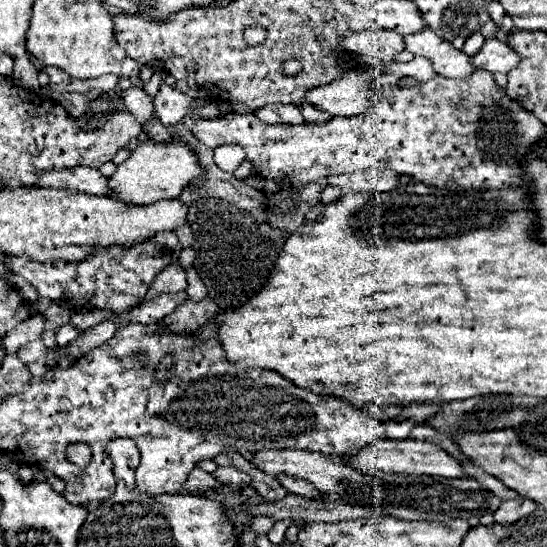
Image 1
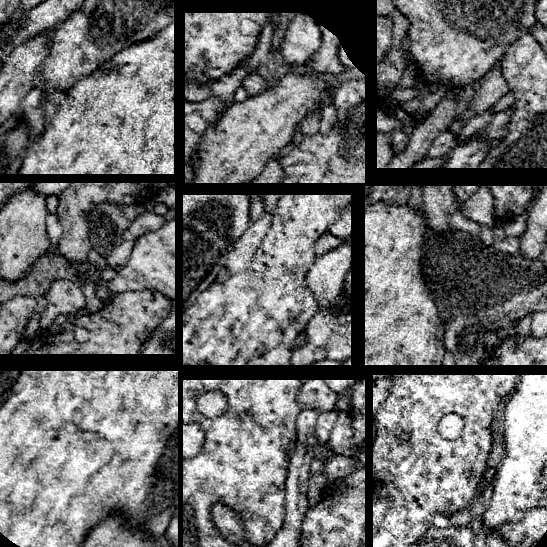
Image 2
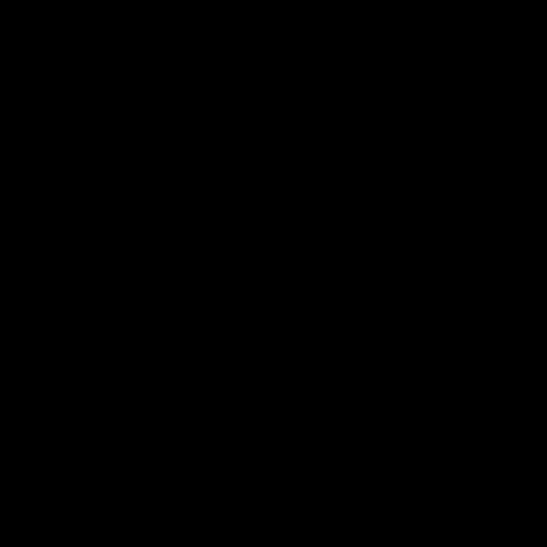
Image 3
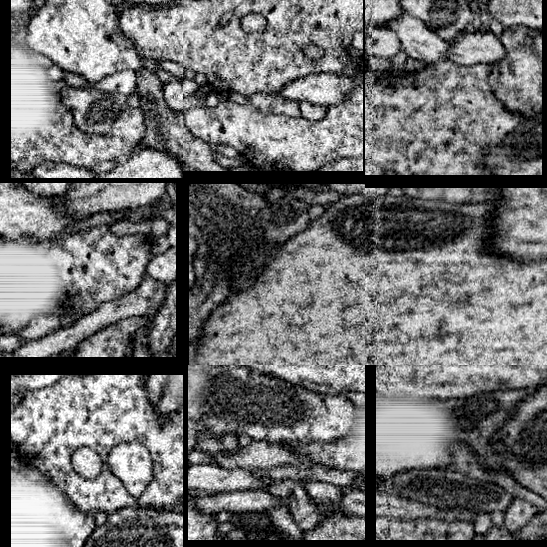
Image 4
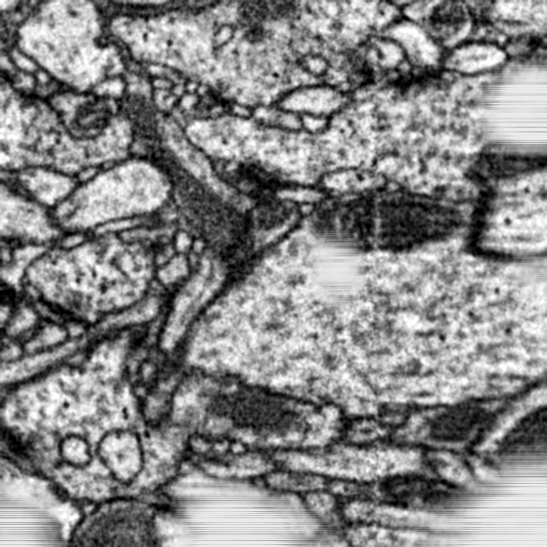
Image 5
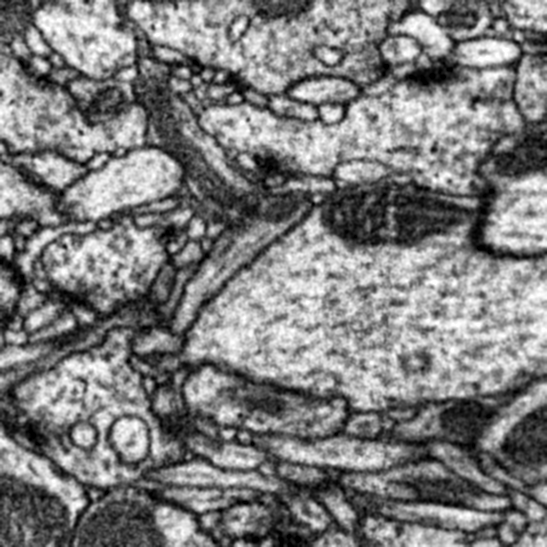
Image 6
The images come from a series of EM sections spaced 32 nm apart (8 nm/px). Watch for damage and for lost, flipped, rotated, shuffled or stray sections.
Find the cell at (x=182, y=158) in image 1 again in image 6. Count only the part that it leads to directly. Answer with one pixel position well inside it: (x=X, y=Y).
(x=147, y=175)

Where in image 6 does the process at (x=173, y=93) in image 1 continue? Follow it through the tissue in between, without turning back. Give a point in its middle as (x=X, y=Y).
(x=181, y=87)

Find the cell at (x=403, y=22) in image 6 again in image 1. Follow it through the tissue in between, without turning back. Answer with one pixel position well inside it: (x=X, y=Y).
(x=450, y=62)

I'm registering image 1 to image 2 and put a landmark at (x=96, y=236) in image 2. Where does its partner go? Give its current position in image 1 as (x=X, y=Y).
(x=103, y=115)

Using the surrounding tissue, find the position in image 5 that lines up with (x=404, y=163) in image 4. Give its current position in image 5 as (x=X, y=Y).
(x=409, y=171)

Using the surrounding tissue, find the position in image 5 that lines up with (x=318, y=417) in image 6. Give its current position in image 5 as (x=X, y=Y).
(x=309, y=427)

